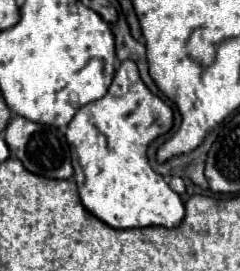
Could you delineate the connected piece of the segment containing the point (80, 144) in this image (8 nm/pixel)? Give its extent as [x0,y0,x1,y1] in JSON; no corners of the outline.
[66,60,184,228]

